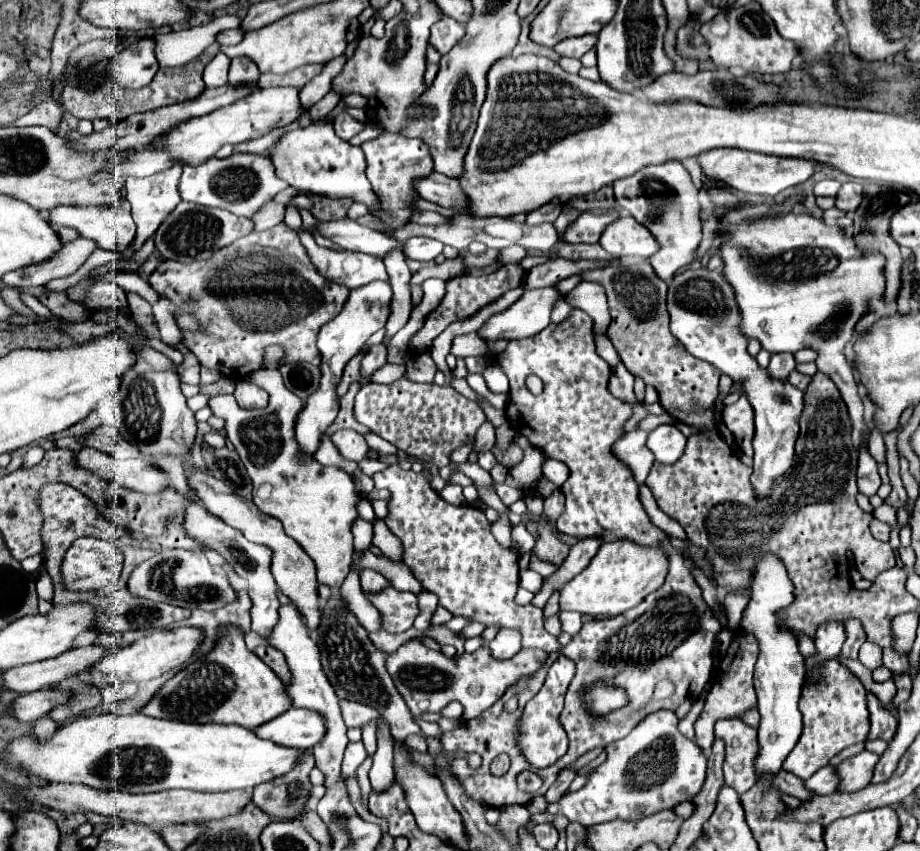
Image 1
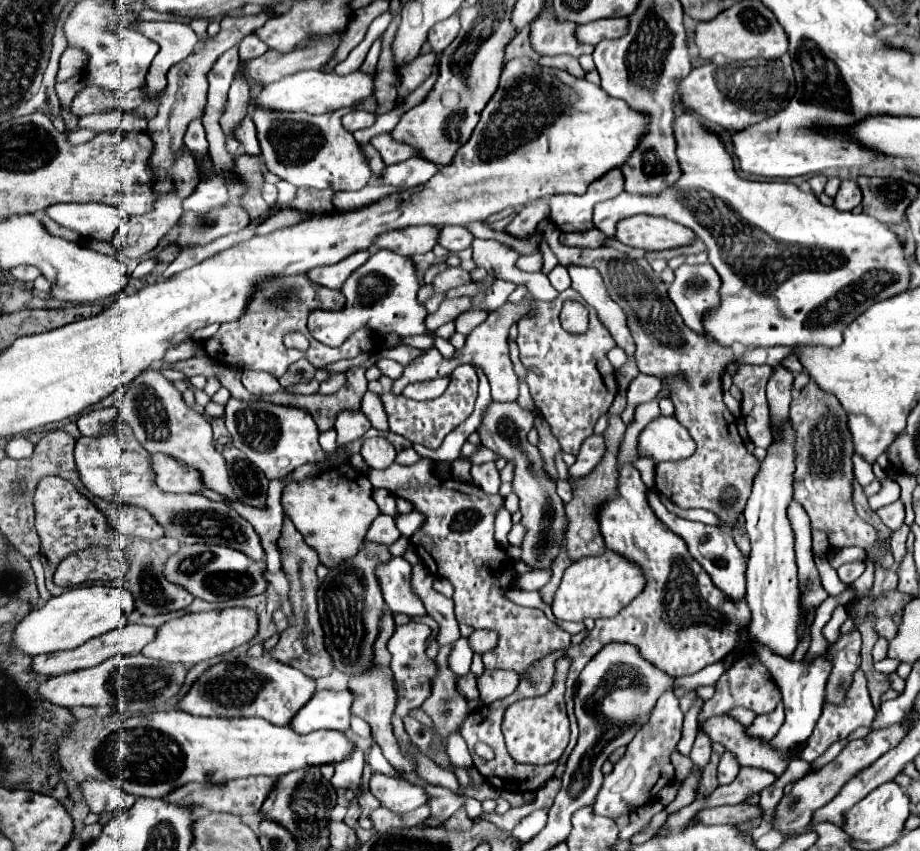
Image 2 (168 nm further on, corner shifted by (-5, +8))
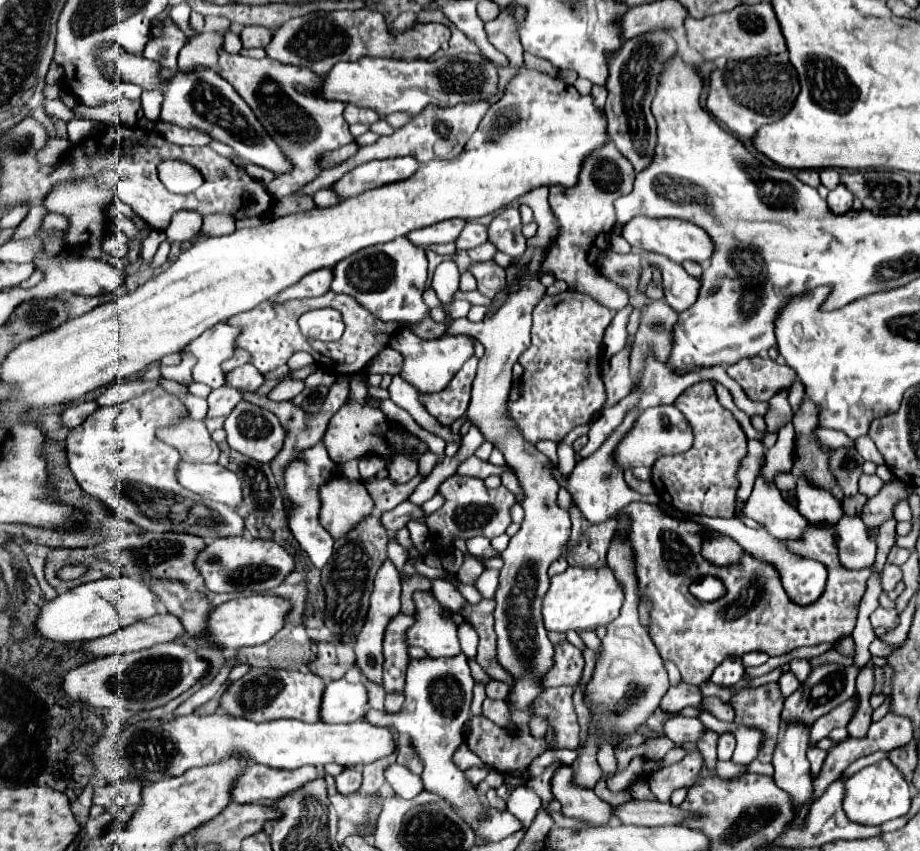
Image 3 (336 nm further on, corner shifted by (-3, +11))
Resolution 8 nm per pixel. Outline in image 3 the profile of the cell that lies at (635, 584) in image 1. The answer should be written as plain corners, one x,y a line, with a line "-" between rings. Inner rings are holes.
570,566
566,572
552,576
550,590
546,592
542,604
544,626
546,630
552,632
568,632
568,630
594,632
598,626
608,626
614,618
618,618
622,602
624,602
622,586
608,566
600,570

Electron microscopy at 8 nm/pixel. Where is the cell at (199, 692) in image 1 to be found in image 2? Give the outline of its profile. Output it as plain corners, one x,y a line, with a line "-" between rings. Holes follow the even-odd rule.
238,657
220,661
200,675
188,693
178,701
176,709
202,717
262,717
274,725
288,725
294,713
312,697
316,681
298,673
290,665
282,665
272,657

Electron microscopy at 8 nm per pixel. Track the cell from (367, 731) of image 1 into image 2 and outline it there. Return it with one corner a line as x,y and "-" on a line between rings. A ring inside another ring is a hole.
372,743
370,747
370,755
368,755
368,763
372,767
372,771
380,771
380,773
386,773
386,775
392,775
392,777
398,777
398,773
390,767
390,763
384,759
382,751
378,749
376,743

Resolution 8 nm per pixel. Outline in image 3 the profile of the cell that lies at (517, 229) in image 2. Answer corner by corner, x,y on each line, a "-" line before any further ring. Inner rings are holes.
506,206
488,226
488,240
508,256
520,256
526,250
526,238
522,234
522,220
516,206

